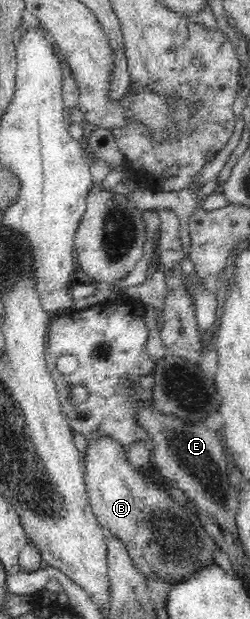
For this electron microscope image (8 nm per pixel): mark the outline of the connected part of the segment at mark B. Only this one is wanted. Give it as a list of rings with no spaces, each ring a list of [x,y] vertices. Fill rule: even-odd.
[[[93,438],[93,440],[87,440],[87,452],[85,452],[85,457],[82,459],[83,467],[84,467],[84,475],[86,480],[86,491],[88,494],[88,499],[90,505],[92,506],[92,511],[97,516],[97,520],[99,524],[103,526],[103,530],[105,530],[108,538],[117,537],[125,543],[125,547],[127,547],[127,552],[131,555],[131,561],[133,561],[133,565],[135,565],[135,569],[141,572],[141,574],[145,575],[145,579],[148,580],[149,576],[152,576],[153,573],[160,575],[165,583],[168,583],[171,588],[171,584],[179,584],[179,582],[185,582],[185,580],[189,580],[188,578],[191,575],[194,575],[201,567],[208,565],[209,563],[215,563],[213,558],[213,550],[217,548],[217,544],[215,544],[215,540],[205,532],[205,528],[203,528],[203,522],[199,522],[199,518],[195,518],[195,520],[191,520],[191,516],[193,514],[189,514],[185,508],[183,508],[183,504],[179,504],[176,500],[173,500],[166,491],[165,488],[161,487],[158,482],[155,482],[149,477],[143,475],[143,471],[141,467],[135,467],[132,463],[127,460],[127,449],[123,448],[119,442],[112,440],[111,438]]]

